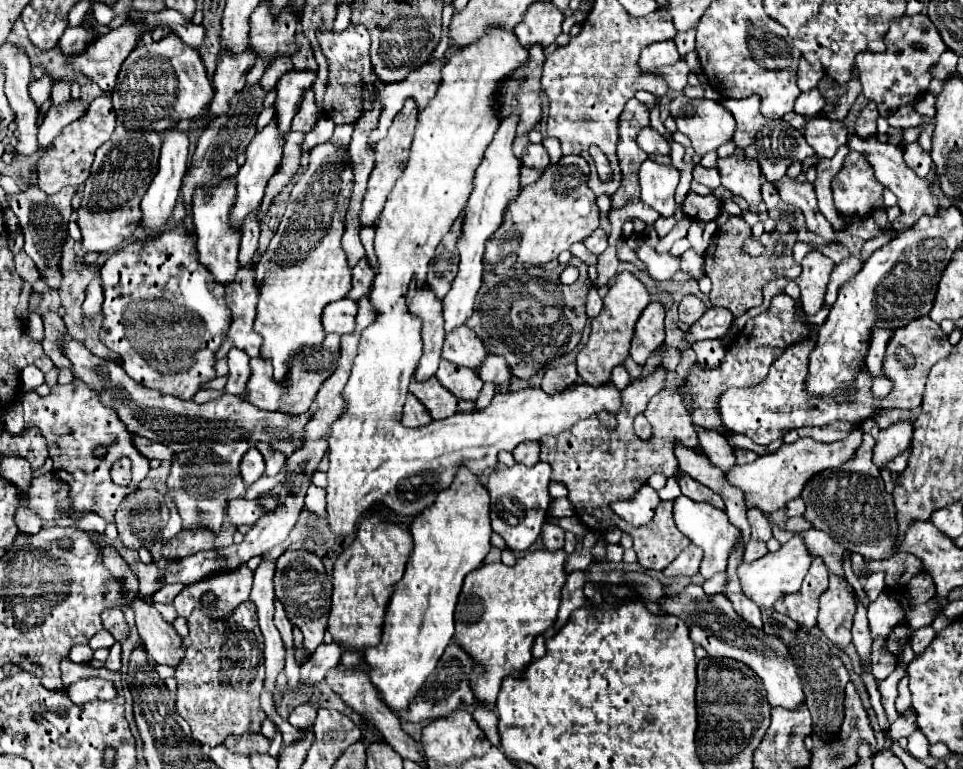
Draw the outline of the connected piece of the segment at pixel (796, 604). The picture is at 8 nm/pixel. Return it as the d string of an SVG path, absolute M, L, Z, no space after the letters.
M814 558L800 592L784 596L774 604L774 608L780 614L790 616L798 626L812 628L816 626L818 616L818 598L828 588L828 570L822 562L822 558Z

